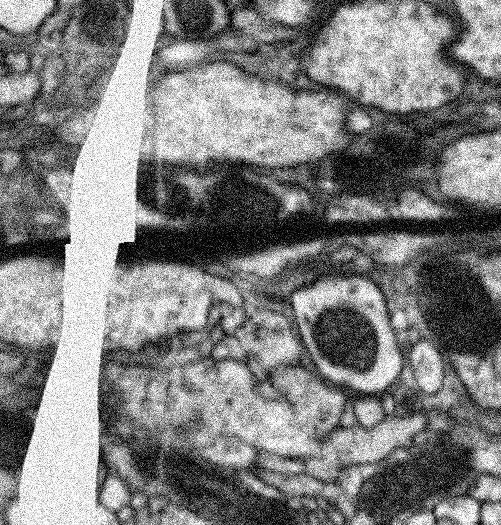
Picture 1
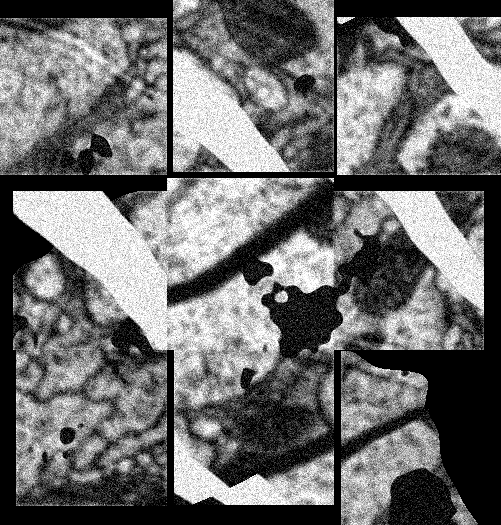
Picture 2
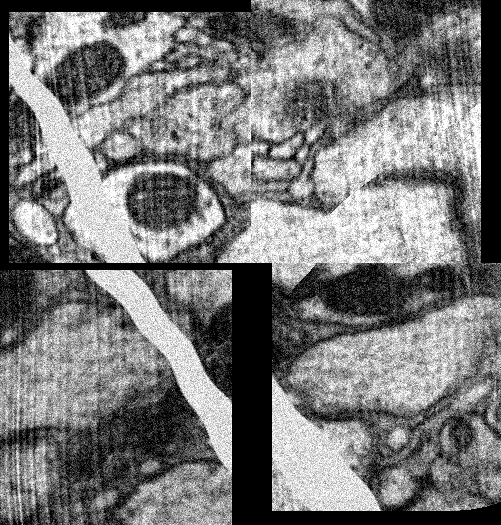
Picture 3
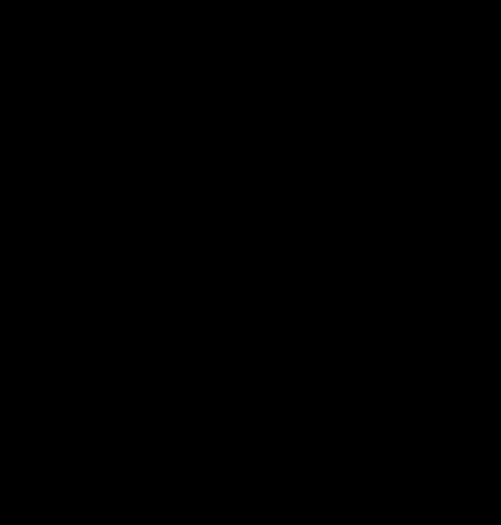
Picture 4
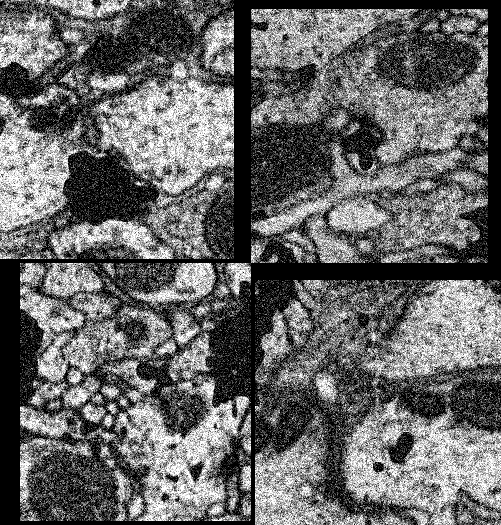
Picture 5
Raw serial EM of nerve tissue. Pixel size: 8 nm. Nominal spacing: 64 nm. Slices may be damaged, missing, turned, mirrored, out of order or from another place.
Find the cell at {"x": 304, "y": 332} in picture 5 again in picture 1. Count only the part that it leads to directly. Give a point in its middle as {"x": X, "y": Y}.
{"x": 51, "y": 71}

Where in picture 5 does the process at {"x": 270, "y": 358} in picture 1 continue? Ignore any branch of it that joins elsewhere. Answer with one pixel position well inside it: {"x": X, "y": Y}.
{"x": 69, "y": 274}

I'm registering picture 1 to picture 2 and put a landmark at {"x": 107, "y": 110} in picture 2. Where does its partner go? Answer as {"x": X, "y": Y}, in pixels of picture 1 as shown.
{"x": 153, "y": 356}

